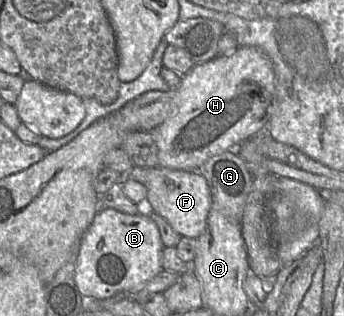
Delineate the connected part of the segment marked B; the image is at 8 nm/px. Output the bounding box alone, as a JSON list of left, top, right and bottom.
[75,208,164,300]

